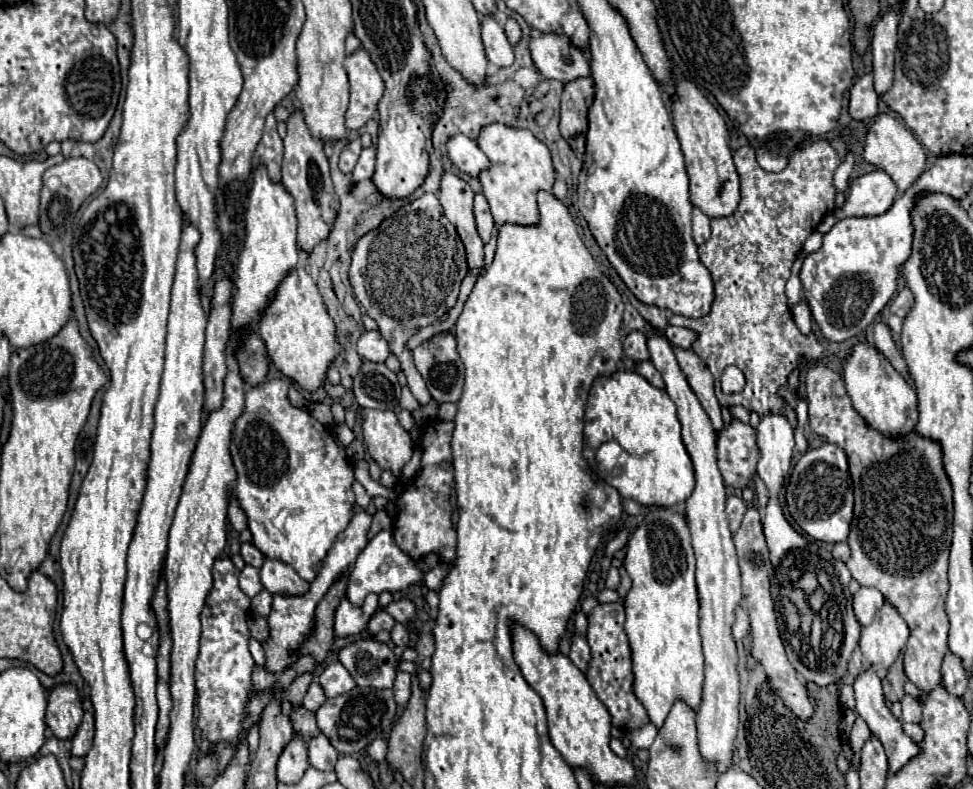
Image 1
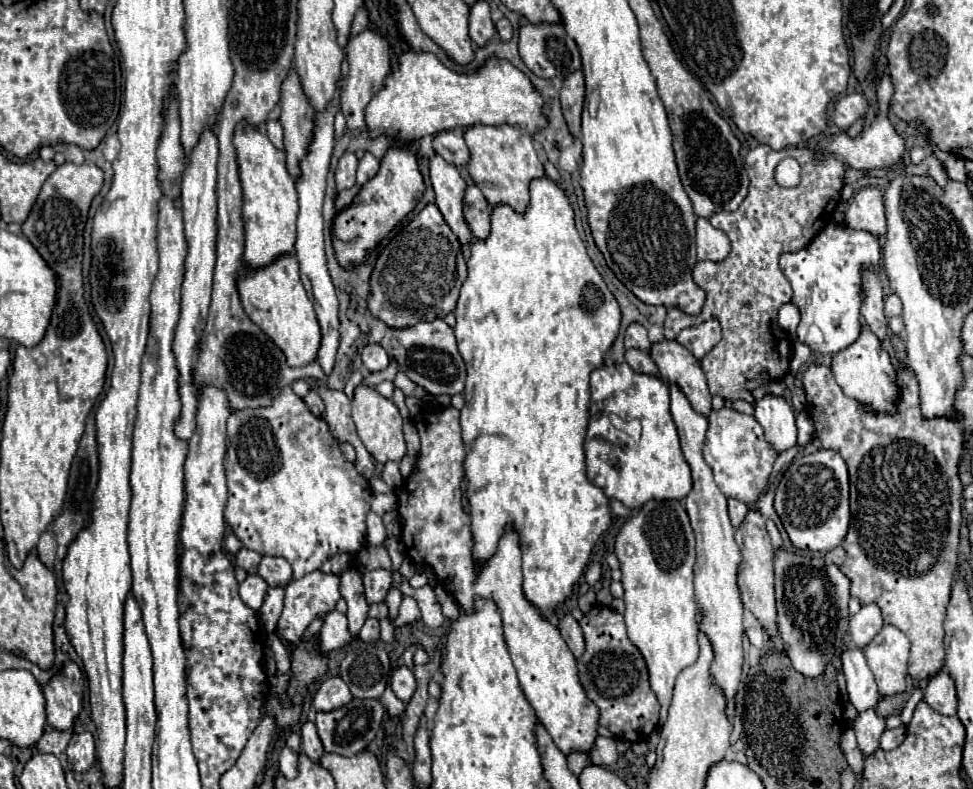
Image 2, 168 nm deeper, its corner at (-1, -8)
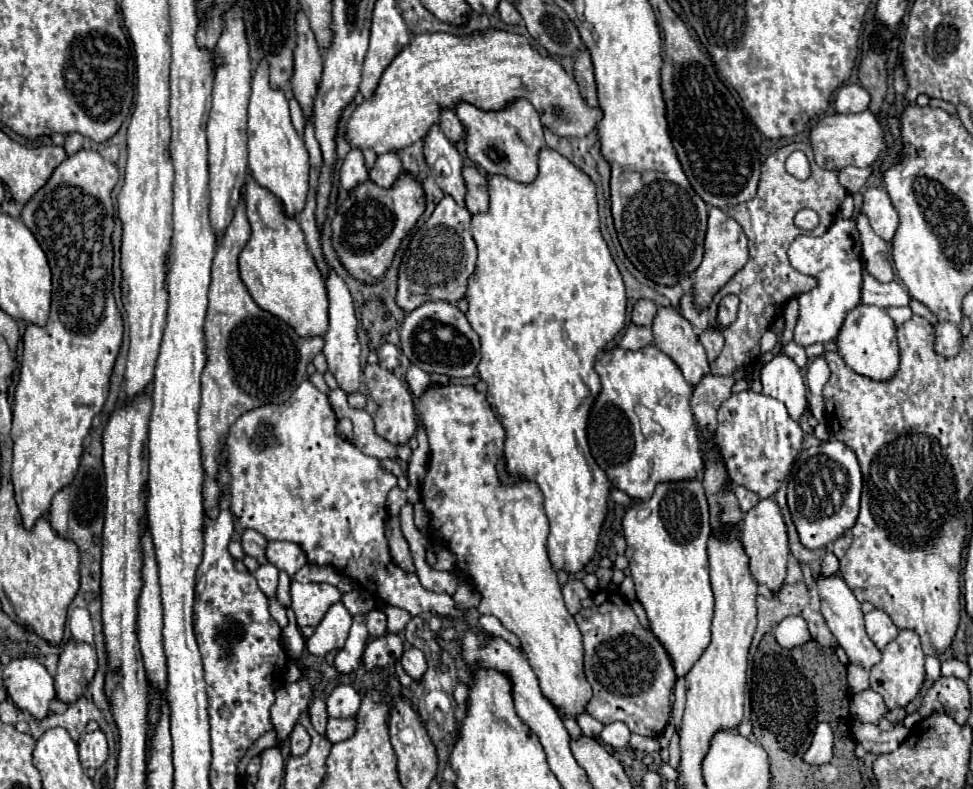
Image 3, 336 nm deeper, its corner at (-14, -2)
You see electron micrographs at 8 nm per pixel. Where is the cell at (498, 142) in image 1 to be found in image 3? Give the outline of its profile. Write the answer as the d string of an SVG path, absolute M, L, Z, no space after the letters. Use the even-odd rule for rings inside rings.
M516 99L502 111L480 111L468 103L460 103L460 107L456 107L456 115L468 127L466 153L478 167L482 167L488 175L504 175L518 183L532 183L536 179L538 155L546 147L546 141L532 103Z

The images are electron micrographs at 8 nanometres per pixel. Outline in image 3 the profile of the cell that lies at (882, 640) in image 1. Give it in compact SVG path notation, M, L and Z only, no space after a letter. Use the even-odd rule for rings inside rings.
M902 629L898 633L898 637L894 641L890 641L886 645L886 649L882 651L882 661L872 667L870 671L870 689L874 689L876 693L880 693L886 701L886 707L906 707L922 689L924 685L924 653L920 647L920 637L910 631L910 629Z

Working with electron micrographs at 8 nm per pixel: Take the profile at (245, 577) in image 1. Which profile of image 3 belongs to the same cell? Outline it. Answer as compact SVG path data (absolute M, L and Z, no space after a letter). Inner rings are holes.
M260 565L256 571L254 571L254 577L258 581L258 587L260 591L266 595L266 597L276 597L276 587L278 587L278 569L274 565Z

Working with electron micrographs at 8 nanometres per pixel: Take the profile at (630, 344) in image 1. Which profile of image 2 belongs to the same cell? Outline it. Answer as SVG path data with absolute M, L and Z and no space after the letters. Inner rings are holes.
M631 323L625 331L625 347L631 349L631 347L639 347L643 351L649 351L651 347L651 341L647 337L647 329L639 323Z

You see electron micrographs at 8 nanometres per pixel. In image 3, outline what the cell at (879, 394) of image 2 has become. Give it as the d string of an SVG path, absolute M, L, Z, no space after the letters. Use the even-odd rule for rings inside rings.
M858 305L856 309L852 309L838 335L838 353L858 375L872 381L890 381L898 371L900 353L896 341L896 325L886 309L874 305Z

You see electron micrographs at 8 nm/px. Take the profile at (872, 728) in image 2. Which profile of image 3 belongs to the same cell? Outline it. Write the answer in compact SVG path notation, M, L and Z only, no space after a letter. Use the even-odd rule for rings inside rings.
M872 689L856 693L850 703L850 713L854 713L856 721L862 721L862 723L878 725L878 721L886 715L886 711L888 707L884 699L880 699L880 695L876 695L876 691Z

